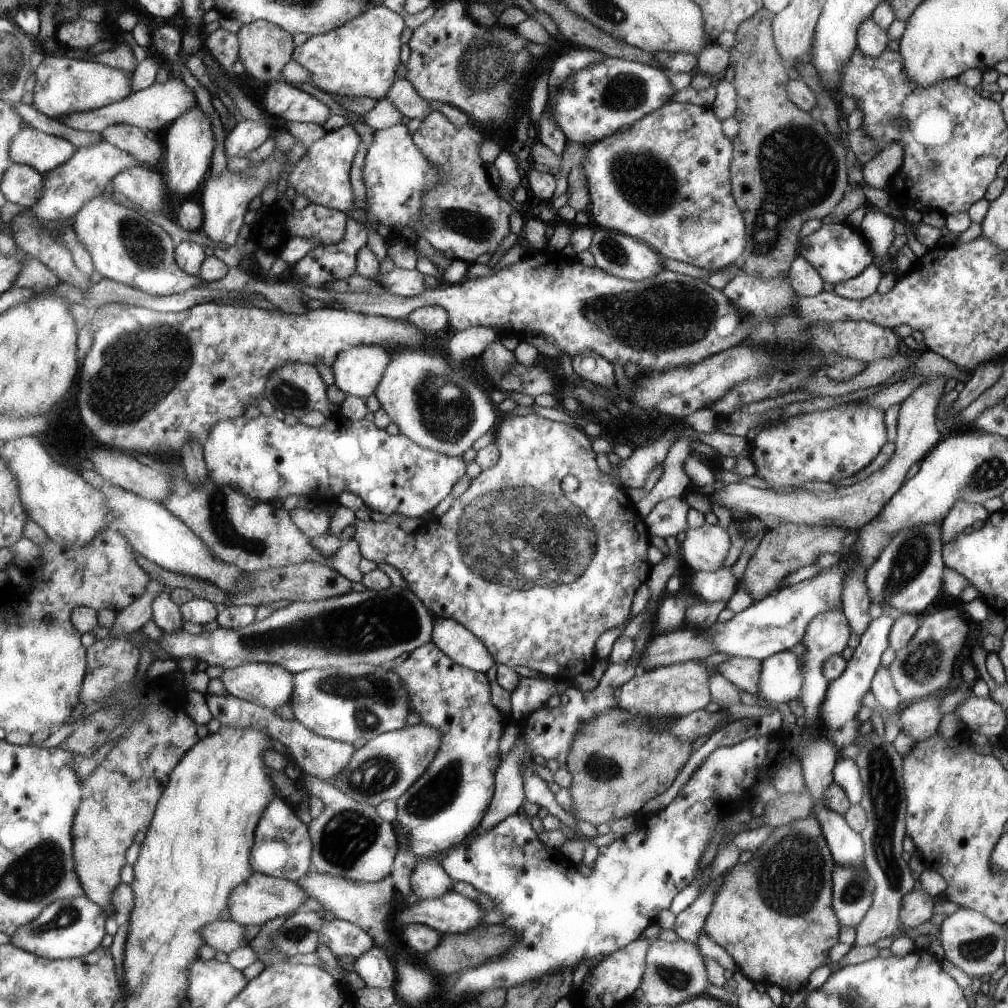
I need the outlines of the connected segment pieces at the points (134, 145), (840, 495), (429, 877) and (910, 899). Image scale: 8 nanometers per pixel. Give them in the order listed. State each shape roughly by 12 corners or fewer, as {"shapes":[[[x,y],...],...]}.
{"shapes":[[[128,124],[104,130],[111,144],[157,170],[162,143]],[[946,376],[900,404],[896,452],[850,486],[775,492],[728,484],[711,504],[768,529],[785,523],[858,532],[944,438]],[[421,857],[410,874],[411,890],[436,898],[455,882],[434,860]],[[910,890],[901,901],[899,923],[917,927],[933,917],[934,896]]]}

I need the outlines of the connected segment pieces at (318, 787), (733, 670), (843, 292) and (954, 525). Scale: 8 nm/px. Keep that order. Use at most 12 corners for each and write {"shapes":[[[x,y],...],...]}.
{"shapes":[[[304,773],[324,810],[307,825],[311,869],[388,877],[399,836],[376,806]],[[730,657],[716,666],[738,689],[758,694],[762,661]],[[874,264],[834,288],[844,299],[865,300],[877,293],[884,273]],[[956,500],[942,523],[944,544],[990,513],[982,505]]]}

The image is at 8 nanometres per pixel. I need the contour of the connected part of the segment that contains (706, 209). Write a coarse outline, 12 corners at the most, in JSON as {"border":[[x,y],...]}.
{"border":[[671,102],[587,146],[593,224],[741,262],[734,143]]}

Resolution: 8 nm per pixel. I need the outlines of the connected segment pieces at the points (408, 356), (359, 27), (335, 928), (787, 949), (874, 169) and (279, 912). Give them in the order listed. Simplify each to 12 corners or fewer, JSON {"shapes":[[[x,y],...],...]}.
{"shapes":[[[444,349],[388,351],[375,396],[401,434],[463,456],[496,424]],[[378,5],[309,37],[312,85],[378,102],[401,65],[403,15]],[[341,919],[323,922],[320,943],[354,961],[373,946],[370,934]],[[818,816],[725,876],[704,932],[745,978],[805,989],[838,943]],[[888,144],[863,165],[861,183],[890,185],[904,160],[900,144]],[[255,873],[225,913],[242,926],[304,909],[298,881]]]}

